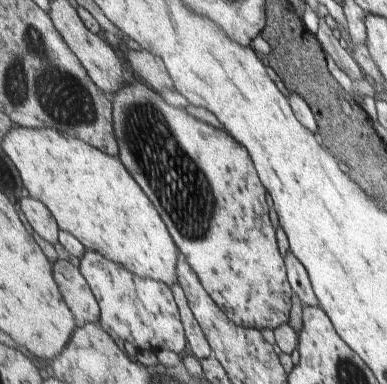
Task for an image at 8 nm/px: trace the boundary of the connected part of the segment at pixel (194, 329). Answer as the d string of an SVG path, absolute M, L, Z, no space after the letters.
M178 283L168 287L175 294L178 310L180 310L180 320L183 320L191 352L199 359L207 359L212 356L213 350L204 334L201 324L198 322L196 315L192 312L184 289Z

